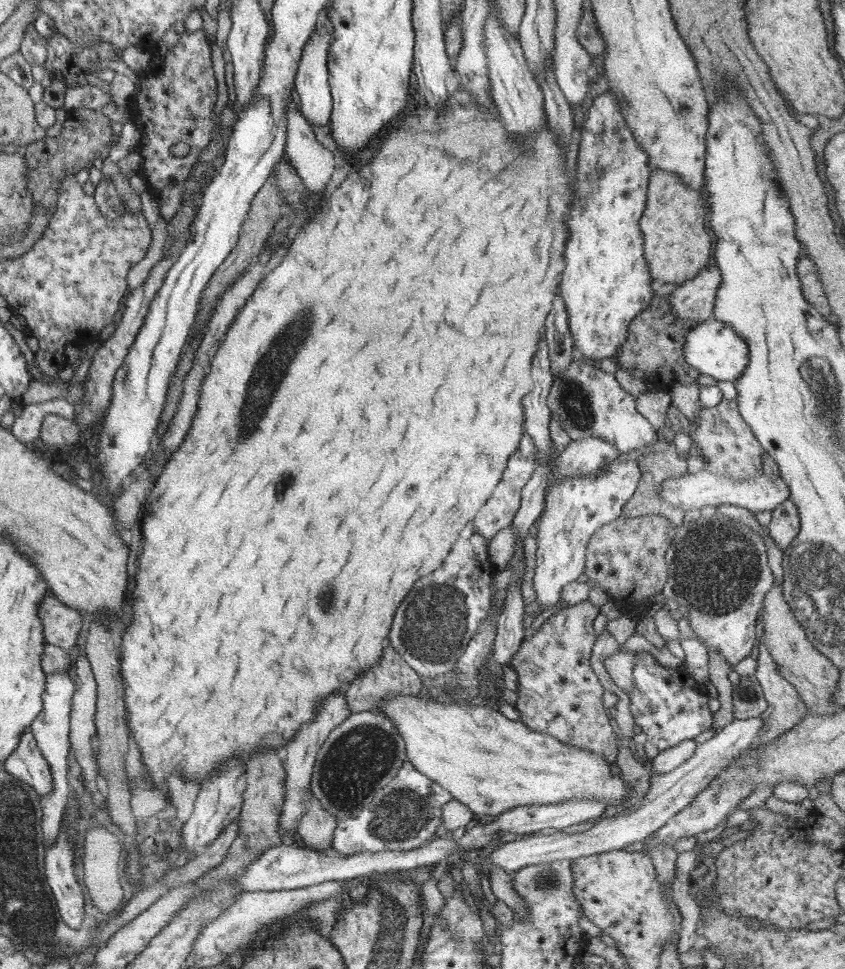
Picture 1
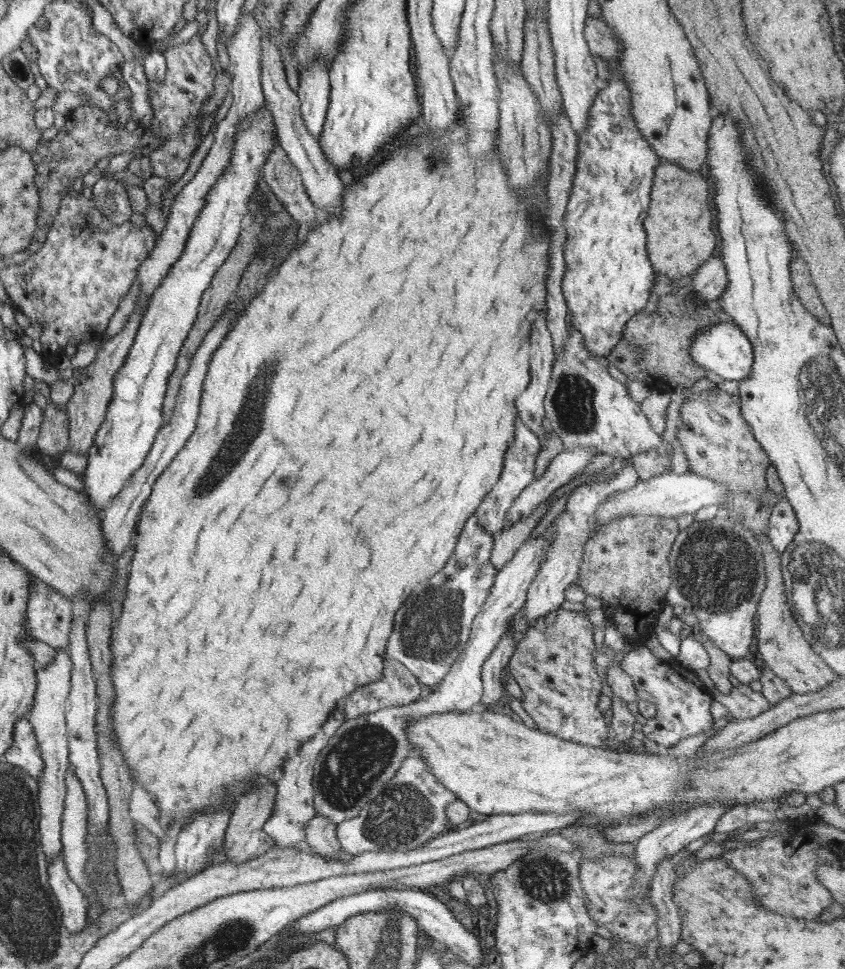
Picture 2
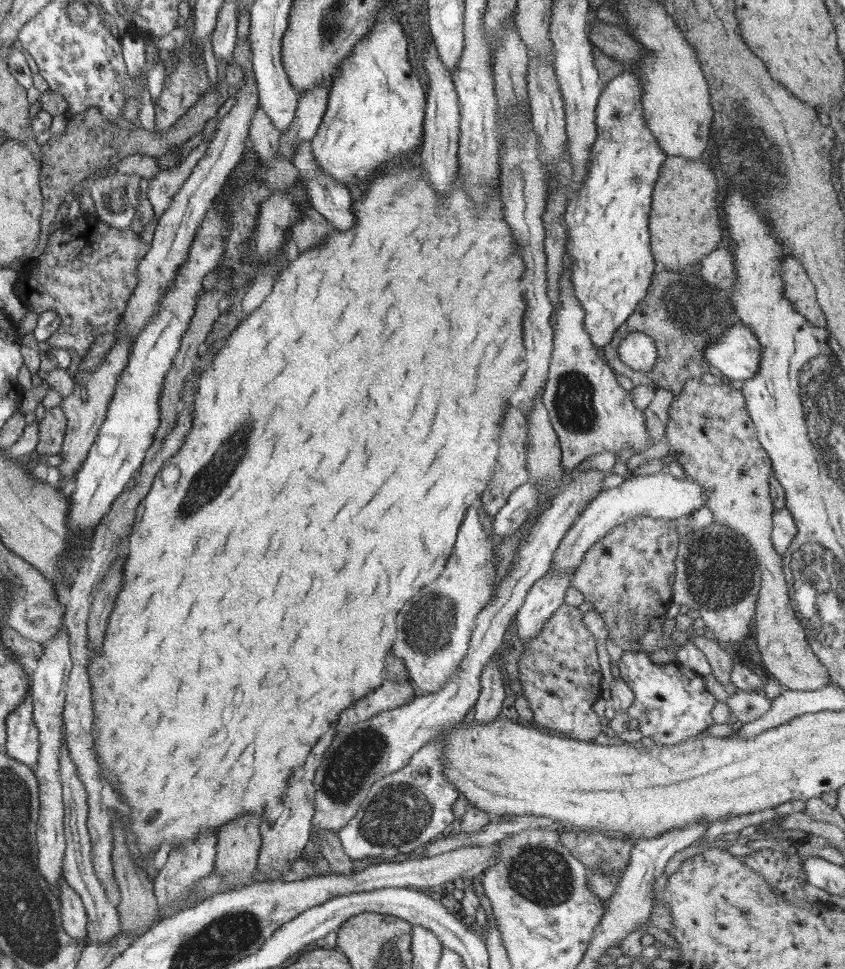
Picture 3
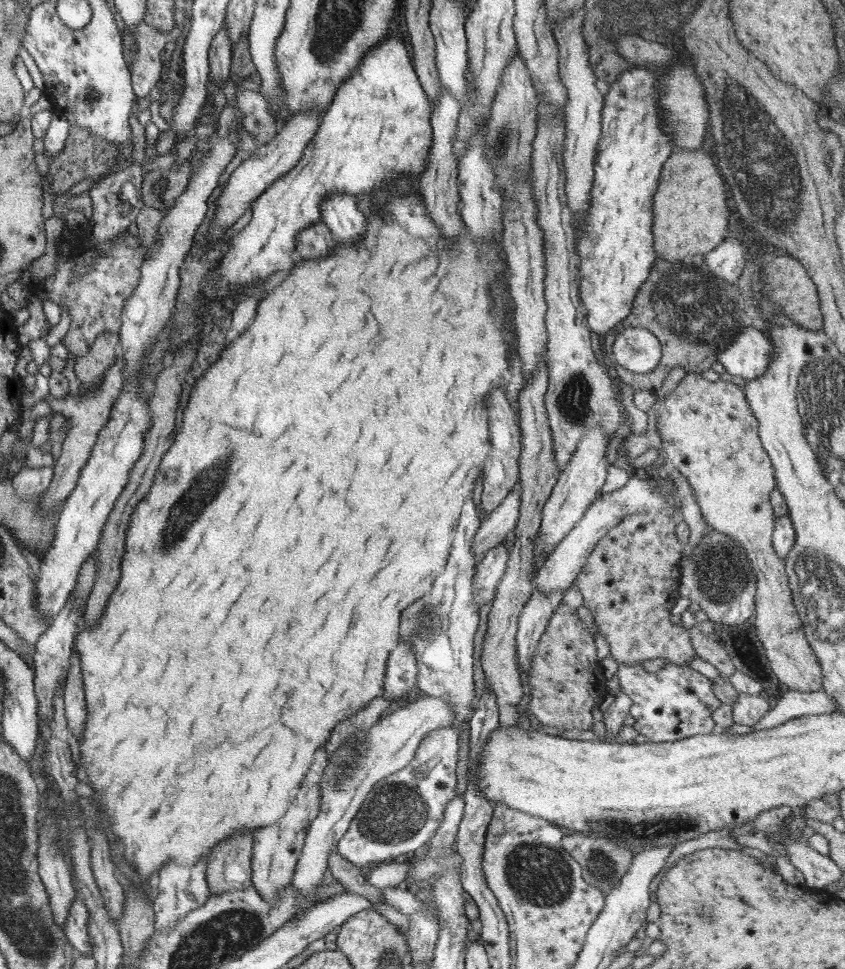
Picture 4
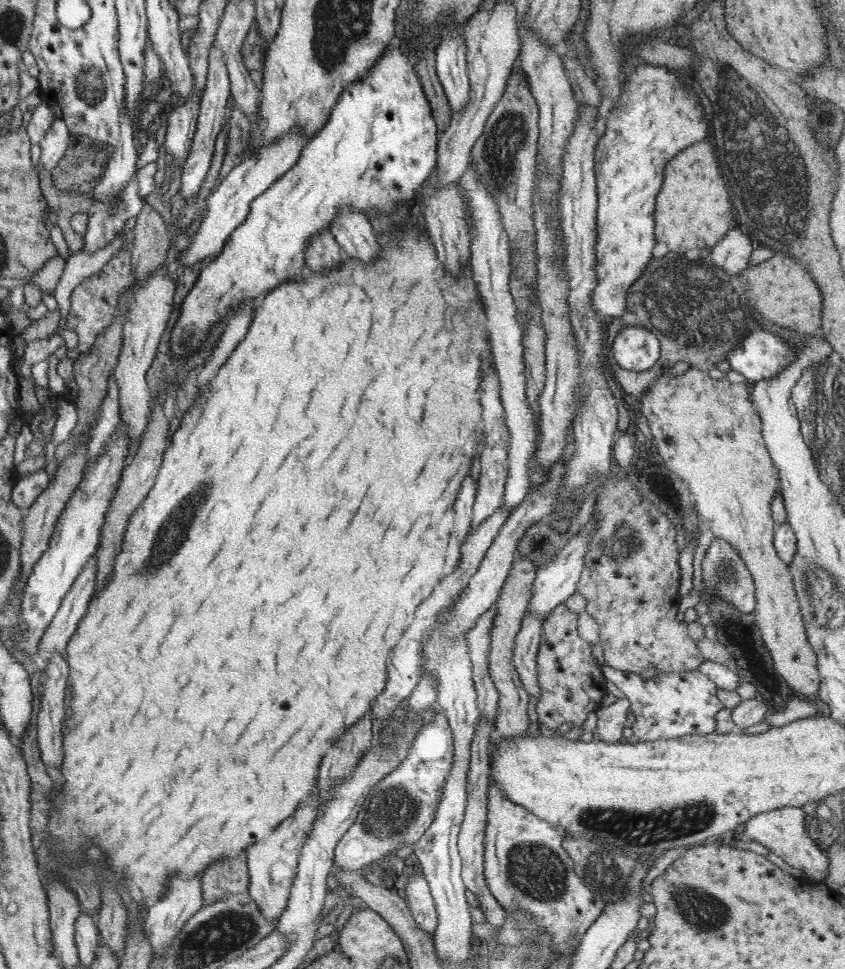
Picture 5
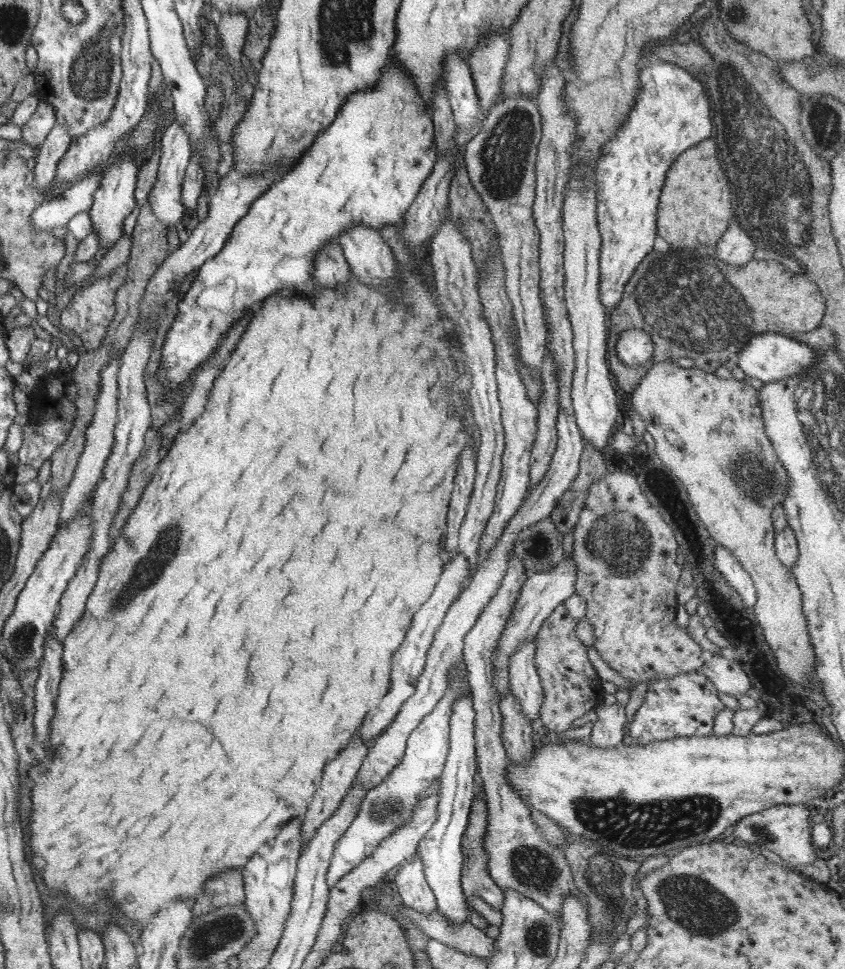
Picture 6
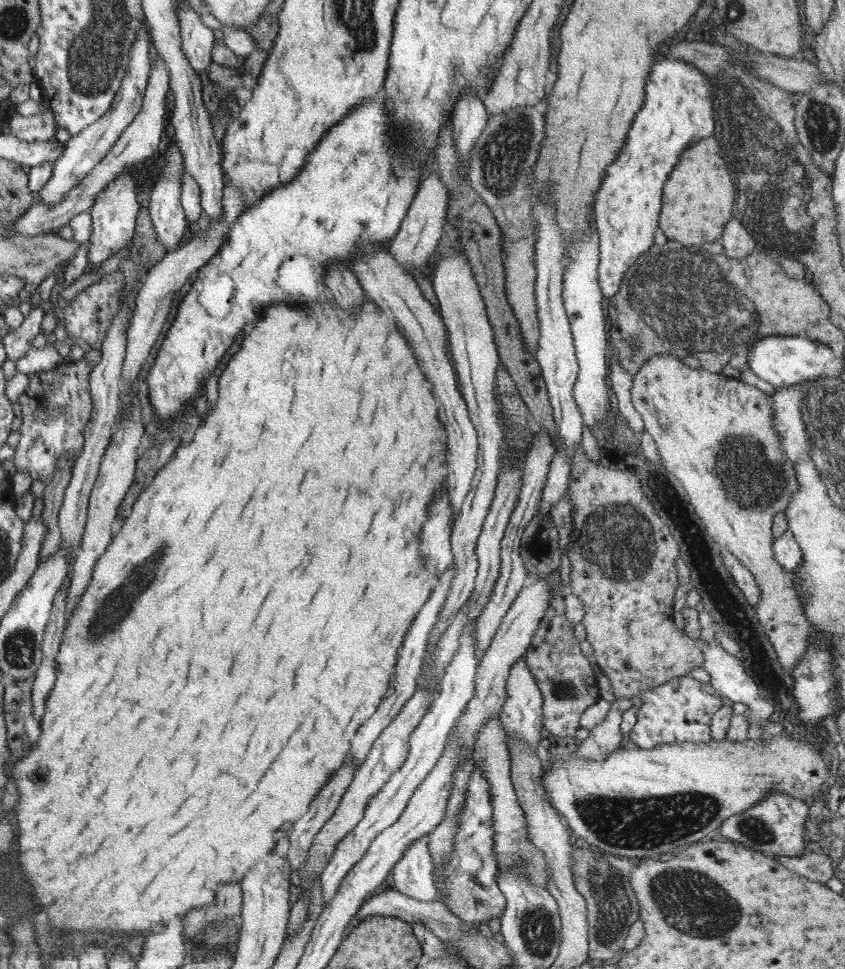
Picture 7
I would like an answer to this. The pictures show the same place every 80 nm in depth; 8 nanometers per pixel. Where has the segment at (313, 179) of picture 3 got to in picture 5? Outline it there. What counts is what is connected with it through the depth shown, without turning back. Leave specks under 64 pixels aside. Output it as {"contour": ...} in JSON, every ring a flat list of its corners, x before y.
{"contour":[[352,206,338,208,328,231,340,246,343,256,367,265,379,254,381,247,365,214]]}

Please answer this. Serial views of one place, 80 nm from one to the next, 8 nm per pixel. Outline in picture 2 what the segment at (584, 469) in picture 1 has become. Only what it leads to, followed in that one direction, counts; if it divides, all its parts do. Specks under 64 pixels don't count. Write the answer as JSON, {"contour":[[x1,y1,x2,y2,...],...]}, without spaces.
{"contour":[[574,448,557,453,548,462,547,470,541,473,537,480,529,482,519,491,519,496,513,500,511,508,507,510,507,520,503,527,507,528,527,518,553,491,567,484,575,474,581,472,592,456,601,453,603,452,600,450,590,450,590,448]]}

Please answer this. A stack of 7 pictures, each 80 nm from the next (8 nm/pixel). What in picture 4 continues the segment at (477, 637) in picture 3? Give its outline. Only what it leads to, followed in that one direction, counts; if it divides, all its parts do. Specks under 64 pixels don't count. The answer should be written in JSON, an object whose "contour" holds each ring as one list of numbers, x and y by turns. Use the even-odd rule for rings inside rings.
{"contour":[[589,427,578,440,576,450,573,451,572,458,566,464,567,467,560,470,557,483,542,507,540,527,536,534,537,543,532,543,534,576,547,555,554,550,555,545,571,531,585,513,587,506,595,500,607,474,608,464,605,451,609,445,608,438,601,427],[436,696,410,698,407,705,393,707,390,714,379,717,369,728,356,729,349,737,347,746,337,748,333,756,327,758,329,764,323,769,319,786,320,801,318,813,310,822,296,867,290,882,296,894,302,898,291,917,298,918,314,905,312,892,321,884,332,848,349,828,351,819,357,814,362,800,368,795,378,780,401,770,413,756,420,740,428,732,451,726,455,706]]}

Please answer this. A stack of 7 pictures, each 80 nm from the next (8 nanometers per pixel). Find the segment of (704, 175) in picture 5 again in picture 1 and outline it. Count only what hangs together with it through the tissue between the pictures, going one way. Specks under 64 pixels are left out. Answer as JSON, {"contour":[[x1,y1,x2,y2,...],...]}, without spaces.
{"contour":[[651,169,646,188,645,208,643,209,639,228,643,234,643,256,651,280,664,283,683,284,693,278,708,264,711,238,705,228,705,208,699,189,688,187,675,173,663,169]]}

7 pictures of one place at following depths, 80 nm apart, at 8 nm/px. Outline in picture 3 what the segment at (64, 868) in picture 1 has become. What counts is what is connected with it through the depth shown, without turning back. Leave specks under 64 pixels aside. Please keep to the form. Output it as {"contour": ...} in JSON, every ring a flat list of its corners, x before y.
{"contour":[[63,878,56,884,58,900,60,901,60,920,63,923,64,930,75,940,85,940,85,946,88,944,86,936,86,912,79,896,70,889,70,886,64,882]]}

